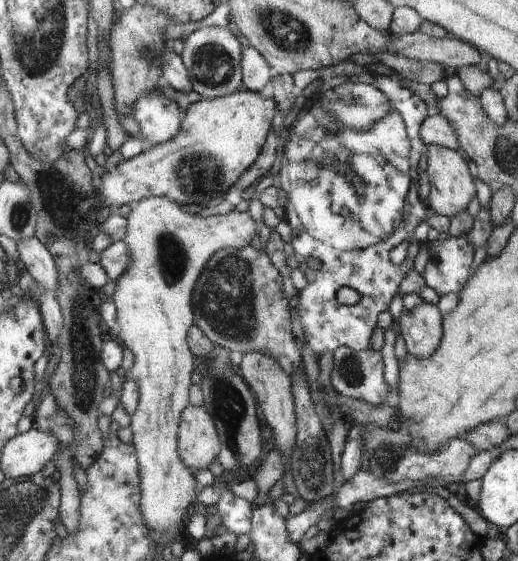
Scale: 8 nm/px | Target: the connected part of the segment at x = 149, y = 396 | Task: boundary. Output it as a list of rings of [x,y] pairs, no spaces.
[[[150,196],[132,205],[127,217],[127,234],[123,239],[128,246],[131,266],[118,280],[118,286],[112,296],[117,309],[120,333],[116,336],[124,346],[134,354],[134,365],[128,371],[126,379],[139,381],[138,405],[130,417],[133,444],[139,462],[139,478],[142,482],[142,499],[139,509],[143,514],[143,524],[154,544],[161,543],[162,535],[172,539],[178,533],[178,527],[196,497],[196,479],[192,477],[178,450],[179,423],[184,408],[189,404],[188,391],[192,381],[192,372],[196,370],[196,360],[187,345],[187,333],[194,324],[194,307],[191,295],[203,269],[212,256],[222,248],[239,250],[247,245],[258,231],[256,222],[249,212],[232,210],[226,214],[208,212],[192,215],[180,209],[180,206],[168,198]]]

